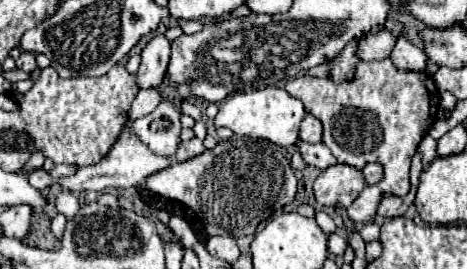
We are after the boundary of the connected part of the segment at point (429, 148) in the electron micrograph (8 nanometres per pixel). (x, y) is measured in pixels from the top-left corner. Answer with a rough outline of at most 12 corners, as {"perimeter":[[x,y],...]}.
{"perimeter":[[424,138],[420,142],[420,152],[424,168],[430,166],[432,158],[438,156],[438,140]]}

